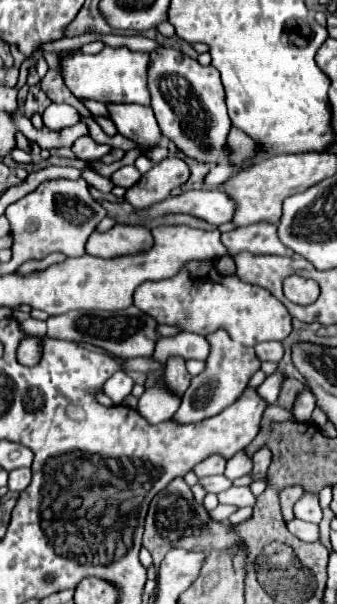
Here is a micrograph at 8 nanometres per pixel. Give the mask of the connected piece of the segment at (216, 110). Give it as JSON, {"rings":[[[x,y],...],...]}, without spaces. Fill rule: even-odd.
{"rings":[[[159,47],[157,51],[151,53],[149,91],[151,91],[151,109],[155,111],[163,137],[171,139],[181,153],[185,153],[189,159],[207,165],[229,161],[229,149],[227,143],[223,141],[227,141],[231,121],[225,107],[225,91],[219,79],[219,71],[213,65],[201,67],[195,59],[183,55],[177,49]],[[213,127],[223,127],[221,149],[219,139],[211,131]]]}

